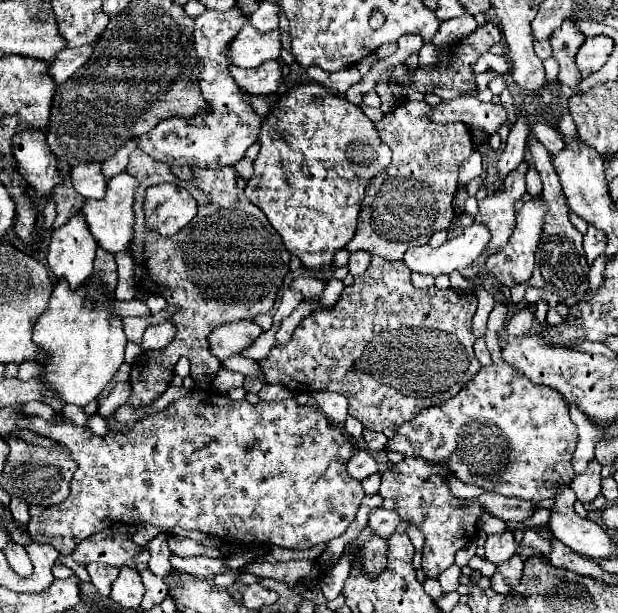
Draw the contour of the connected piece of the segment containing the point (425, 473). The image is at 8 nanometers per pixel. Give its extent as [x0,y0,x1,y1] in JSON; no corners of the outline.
[380,458,484,578]

